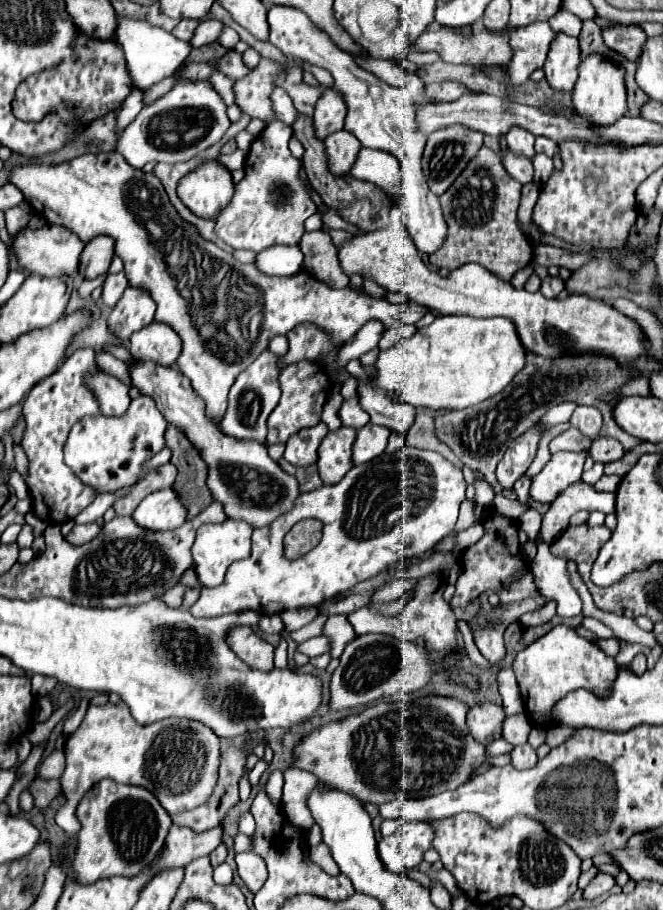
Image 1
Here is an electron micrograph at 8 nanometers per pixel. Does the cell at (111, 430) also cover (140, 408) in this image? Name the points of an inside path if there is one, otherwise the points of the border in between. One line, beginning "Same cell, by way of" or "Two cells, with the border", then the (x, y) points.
Same cell, by way of (131, 428)

